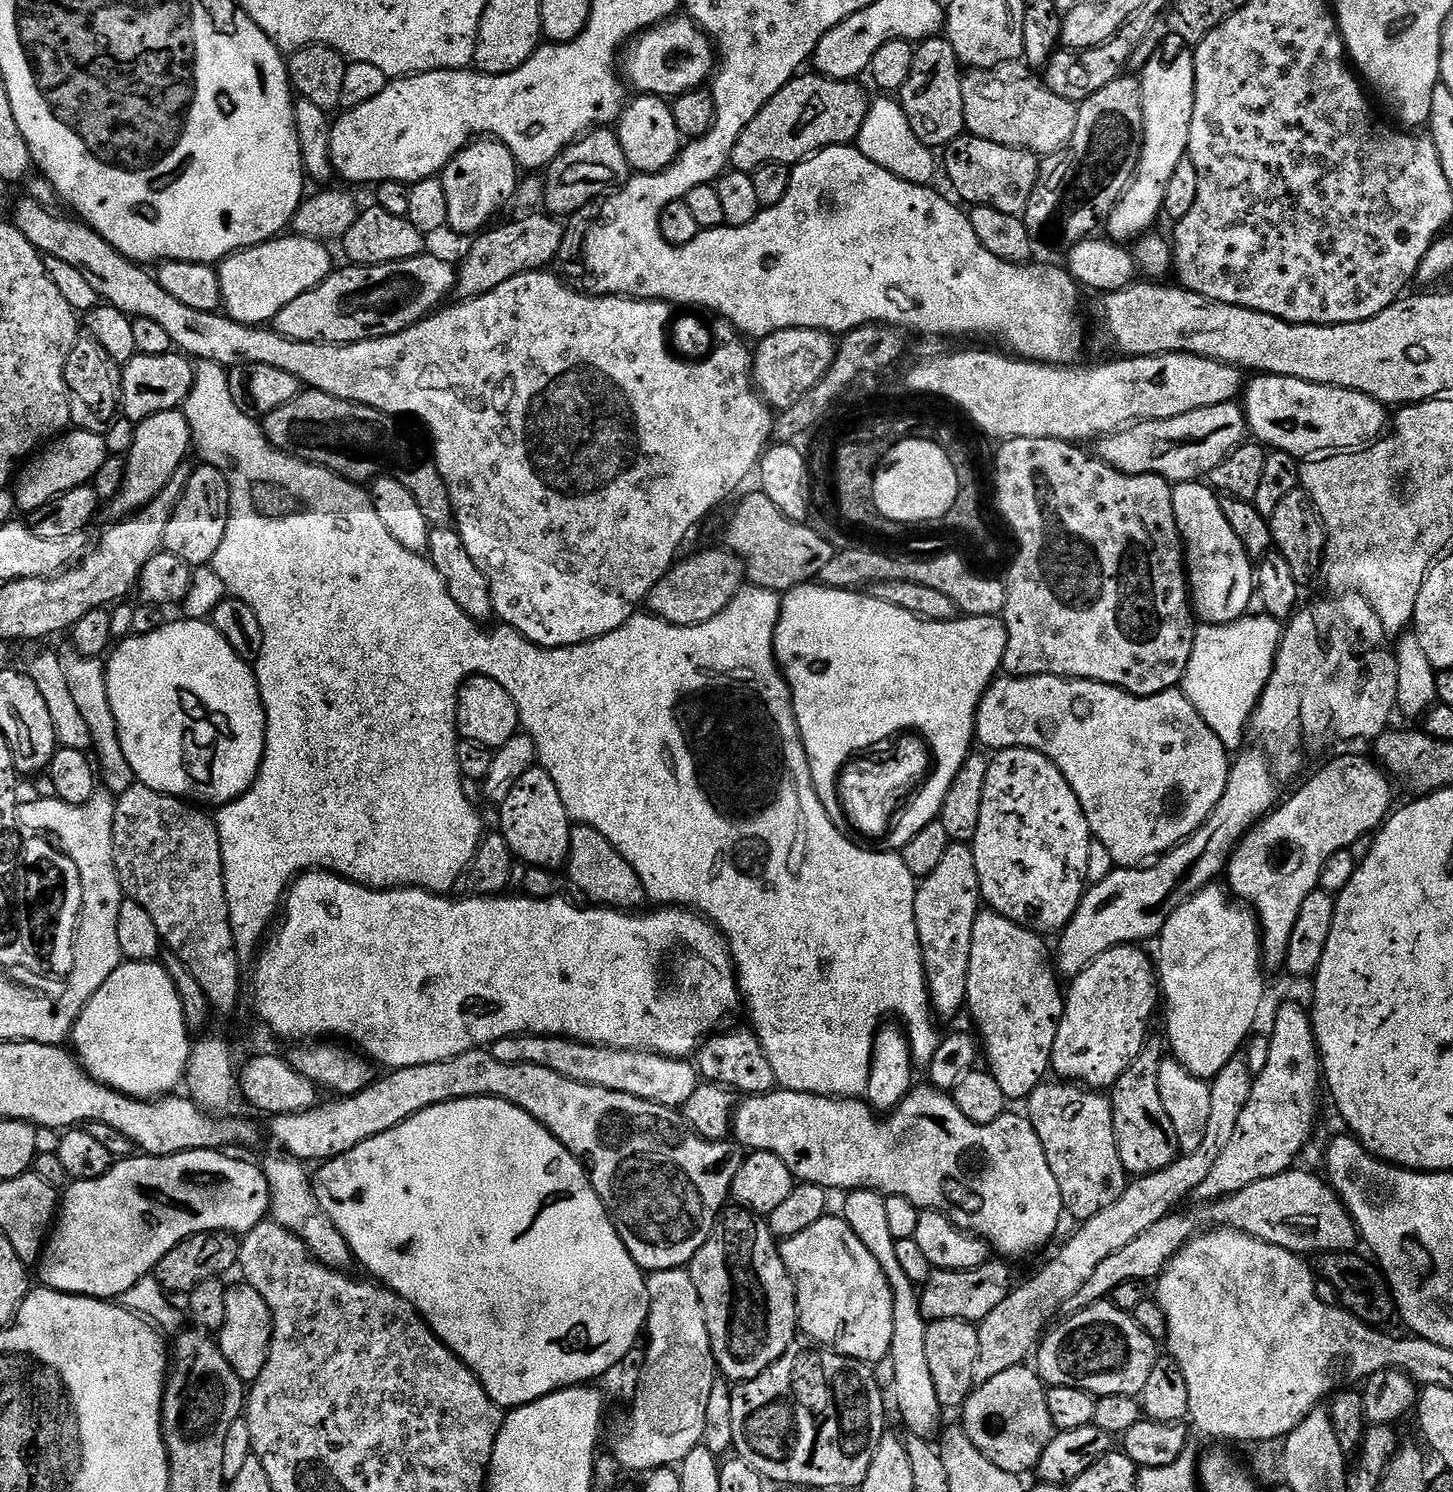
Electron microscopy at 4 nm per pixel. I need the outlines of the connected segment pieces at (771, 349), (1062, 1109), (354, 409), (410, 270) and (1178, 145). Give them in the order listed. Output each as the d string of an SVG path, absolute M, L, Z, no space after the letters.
M783 328L763 337L754 348L752 378L765 404L776 410L794 406L832 368L838 347L833 333L813 328Z
M1045 1082L1033 1090L1026 1101L1026 1115L1038 1134L1038 1142L1042 1142L1046 1162L1050 1162L1050 1171L1058 1181L1065 1213L1069 1217L1073 1216L1076 1222L1083 1222L1094 1218L1094 1214L1101 1210L1106 1210L1106 1206L1114 1206L1114 1202L1122 1198L1128 1189L1130 1174L1122 1166L1122 1158L1118 1158L1111 1099L1103 1091L1089 1090L1075 1082L1055 1083Z
M301 390L286 406L278 406L262 420L266 438L279 452L316 464L361 486L381 478L402 482L414 494L429 525L451 525L452 499L431 451L419 448L412 440L404 441L396 424L397 417L387 412L311 390Z
M428 255L393 264L333 270L317 288L294 298L290 306L282 306L271 320L271 327L294 342L311 344L357 344L413 328L437 311L456 290L457 265Z
M1191 51L1180 52L1173 60L1154 58L1139 73L1144 115L1144 145L1140 164L1128 188L1120 195L1119 202L1106 221L1107 235L1117 242L1132 242L1145 235L1156 219L1161 219L1166 182L1174 174L1178 162L1188 154L1190 118L1194 118L1194 62Z

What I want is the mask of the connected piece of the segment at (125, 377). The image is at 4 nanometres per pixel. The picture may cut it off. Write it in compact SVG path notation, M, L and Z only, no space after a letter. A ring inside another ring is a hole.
M173 350L162 354L137 354L120 369L120 406L123 419L139 422L154 414L175 412L190 394L196 377L193 361Z

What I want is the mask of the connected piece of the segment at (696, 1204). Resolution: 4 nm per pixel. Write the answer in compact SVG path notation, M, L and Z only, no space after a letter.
M473 1050L449 1060L430 1062L426 1066L398 1068L384 1075L353 1096L332 1098L329 1104L317 1103L308 1112L271 1117L272 1140L280 1147L277 1149L301 1162L332 1160L378 1134L386 1134L386 1130L394 1130L394 1126L430 1106L461 1100L463 1096L496 1096L526 1110L526 1114L534 1117L587 1167L594 1190L602 1198L626 1250L630 1250L634 1262L648 1274L691 1265L729 1203L732 1183L745 1157L741 1145L735 1142L707 1140L699 1136L677 1109L634 1098L634 1094L611 1092L593 1084L579 1084L554 1070L546 1070L546 1066L498 1062L488 1050Z

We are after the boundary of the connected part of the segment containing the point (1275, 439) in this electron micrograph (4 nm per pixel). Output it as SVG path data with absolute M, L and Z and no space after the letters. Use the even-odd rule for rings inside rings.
M1260 374L1252 379L1256 380L1249 384L1247 381L1242 392L1249 433L1277 452L1297 458L1316 458L1337 450L1359 450L1381 439L1389 427L1389 409L1361 392L1289 376Z

